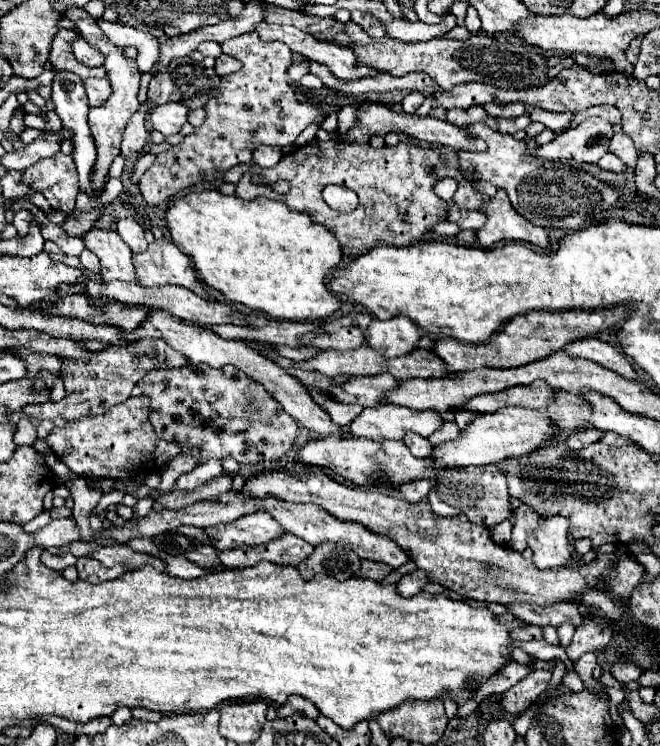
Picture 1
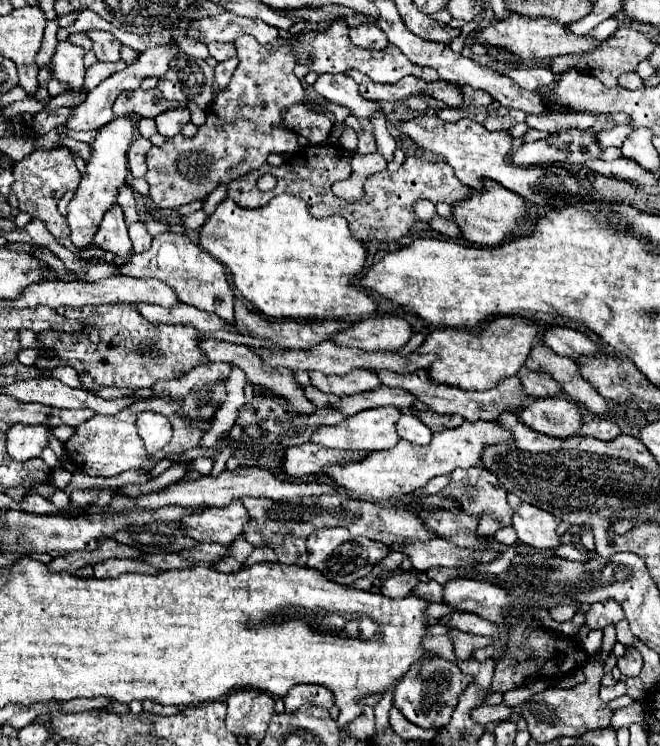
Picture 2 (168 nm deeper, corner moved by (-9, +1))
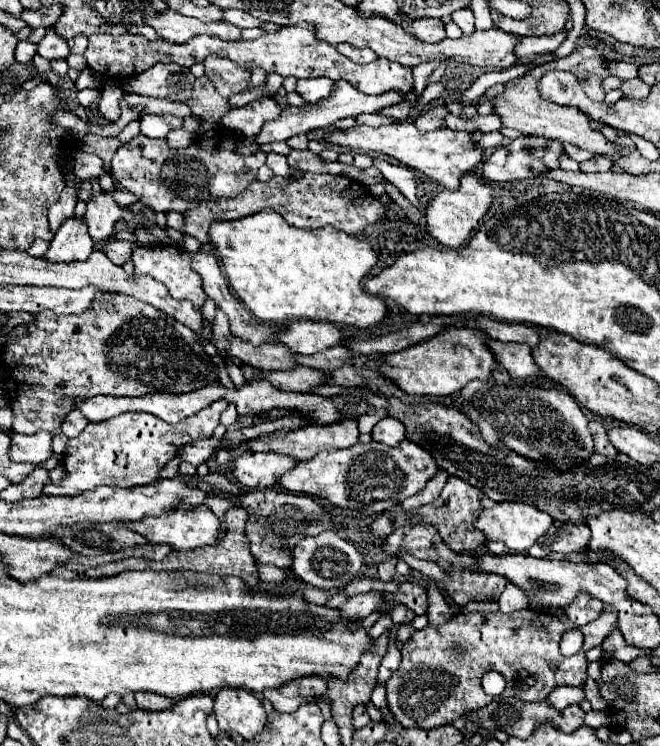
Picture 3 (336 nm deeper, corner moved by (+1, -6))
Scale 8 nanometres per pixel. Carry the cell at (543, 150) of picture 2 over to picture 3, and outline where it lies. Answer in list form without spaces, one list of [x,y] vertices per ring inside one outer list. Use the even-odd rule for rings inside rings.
[[[519,136],[511,140],[507,146],[499,146],[493,154],[483,162],[483,180],[489,182],[509,182],[509,180],[523,180],[533,178],[545,170],[559,166],[559,156],[563,154],[561,142],[553,142],[547,138],[533,138],[533,136]]]

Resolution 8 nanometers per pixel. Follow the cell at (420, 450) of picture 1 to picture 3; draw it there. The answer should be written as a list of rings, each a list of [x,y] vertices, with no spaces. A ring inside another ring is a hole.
[[[383,418],[371,430],[371,438],[387,446],[397,446],[397,442],[405,440],[405,428],[395,418]]]

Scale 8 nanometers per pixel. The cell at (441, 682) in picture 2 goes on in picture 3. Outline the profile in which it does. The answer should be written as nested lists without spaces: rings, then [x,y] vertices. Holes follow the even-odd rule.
[[[605,606],[605,610],[601,612],[601,616],[597,620],[581,626],[581,632],[585,636],[583,648],[575,656],[569,656],[569,658],[561,656],[559,640],[557,640],[557,638],[561,638],[561,634],[567,628],[569,628],[569,620],[565,616],[557,618],[557,616],[549,616],[549,612],[533,610],[533,608],[517,610],[517,612],[511,612],[511,614],[471,612],[471,614],[453,616],[443,626],[431,626],[429,624],[423,630],[417,630],[401,648],[401,656],[403,656],[401,666],[391,674],[391,678],[385,684],[389,710],[393,712],[395,720],[405,728],[431,730],[431,728],[437,728],[437,726],[451,724],[453,720],[457,720],[465,712],[483,708],[489,702],[493,702],[493,698],[487,696],[481,688],[481,676],[489,670],[497,670],[507,680],[507,686],[505,686],[501,696],[505,696],[505,698],[515,696],[515,698],[521,698],[525,702],[541,702],[557,686],[565,686],[565,684],[567,686],[581,686],[587,680],[585,652],[595,648],[595,646],[601,646],[601,642],[617,628],[617,610],[613,610],[613,606]],[[549,662],[557,662],[555,672],[549,668]]]

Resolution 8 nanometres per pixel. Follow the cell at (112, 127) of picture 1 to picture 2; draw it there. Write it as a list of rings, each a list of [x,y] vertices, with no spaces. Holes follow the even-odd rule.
[[[123,115],[123,117],[113,119],[111,123],[103,125],[97,131],[95,141],[91,143],[91,157],[87,163],[87,171],[81,179],[79,189],[75,191],[75,197],[69,203],[69,213],[67,213],[67,223],[71,227],[71,241],[75,247],[83,249],[91,243],[103,215],[115,205],[117,193],[127,181],[127,173],[129,173],[127,149],[133,141],[133,133],[137,131],[137,125],[131,117],[133,115]]]

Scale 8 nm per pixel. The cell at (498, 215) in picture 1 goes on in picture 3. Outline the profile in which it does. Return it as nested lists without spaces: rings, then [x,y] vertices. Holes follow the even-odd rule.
[[[473,172],[465,174],[461,178],[461,186],[457,190],[447,190],[441,188],[433,200],[429,202],[425,210],[425,220],[427,220],[427,232],[437,238],[443,246],[449,248],[461,248],[477,230],[481,216],[489,210],[493,200],[493,190],[483,184],[481,178],[477,178]]]

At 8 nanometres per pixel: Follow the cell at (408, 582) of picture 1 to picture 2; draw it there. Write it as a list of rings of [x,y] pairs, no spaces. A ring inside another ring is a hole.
[[[407,571],[407,573],[397,573],[389,579],[385,579],[385,583],[381,585],[381,593],[389,595],[391,599],[403,599],[407,595],[413,593],[413,587],[419,585],[419,579],[415,573]]]

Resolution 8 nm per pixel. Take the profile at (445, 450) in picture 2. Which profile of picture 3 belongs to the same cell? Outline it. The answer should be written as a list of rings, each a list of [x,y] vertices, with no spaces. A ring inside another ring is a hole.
[[[403,440],[395,448],[379,442],[359,442],[351,448],[319,452],[311,460],[297,462],[295,468],[279,478],[279,486],[287,492],[323,498],[333,506],[355,510],[365,516],[375,516],[417,494],[421,486],[425,486],[425,482],[433,476],[433,472],[437,472],[433,458],[429,458],[421,446],[415,446],[409,440]]]

